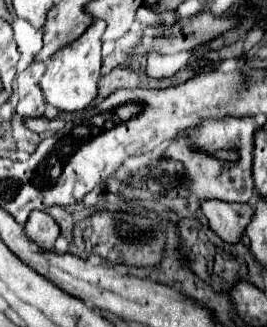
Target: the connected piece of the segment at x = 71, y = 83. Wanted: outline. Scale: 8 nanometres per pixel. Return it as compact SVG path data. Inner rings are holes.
M93 21L75 43L63 47L51 61L47 61L45 75L41 77L41 89L47 105L53 105L57 111L81 111L97 97L97 83L99 83L99 69L101 69L101 35L107 25L103 21Z

